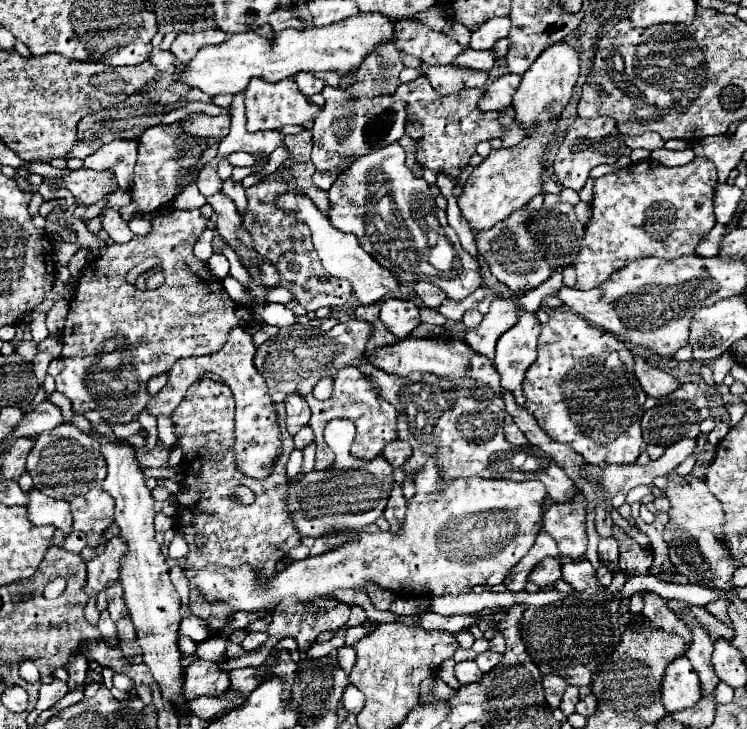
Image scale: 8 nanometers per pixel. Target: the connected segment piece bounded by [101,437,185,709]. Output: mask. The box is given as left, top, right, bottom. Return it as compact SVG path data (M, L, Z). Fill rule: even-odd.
M101 437L101 453L107 461L107 477L103 481L105 491L115 499L115 523L119 525L119 537L127 543L127 553L121 559L121 585L125 589L125 603L129 617L139 635L143 649L143 661L151 669L155 681L161 687L165 699L175 701L175 707L183 709L183 667L181 651L177 645L179 639L179 593L169 581L169 565L161 553L161 545L155 541L153 529L153 495L145 485L143 471L135 459L135 447L129 443L111 443L107 437Z

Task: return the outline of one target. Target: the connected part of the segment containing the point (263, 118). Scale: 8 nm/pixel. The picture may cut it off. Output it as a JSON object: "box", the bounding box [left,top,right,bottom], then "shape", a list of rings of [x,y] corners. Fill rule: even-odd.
{"box":[243,77,319,131],"shape":[[[253,77],[253,83],[243,91],[245,95],[245,113],[247,113],[247,131],[267,131],[277,129],[283,123],[307,123],[319,115],[319,107],[309,103],[297,89],[295,79],[283,79],[277,83],[267,83],[261,77]]]}

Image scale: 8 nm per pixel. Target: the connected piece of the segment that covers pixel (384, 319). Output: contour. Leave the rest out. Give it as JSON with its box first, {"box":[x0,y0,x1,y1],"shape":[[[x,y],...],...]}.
{"box":[381,299,419,337],"shape":[[[389,299],[381,303],[381,323],[397,337],[409,337],[415,327],[419,327],[419,309],[411,301],[399,301],[399,299]]]}

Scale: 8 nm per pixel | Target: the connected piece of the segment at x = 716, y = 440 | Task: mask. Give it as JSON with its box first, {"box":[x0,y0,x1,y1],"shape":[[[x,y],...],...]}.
{"box":[707,421,729,446],"shape":[[[719,421],[715,428],[708,433],[707,441],[716,446],[724,439],[728,431],[729,427],[724,422]]]}

